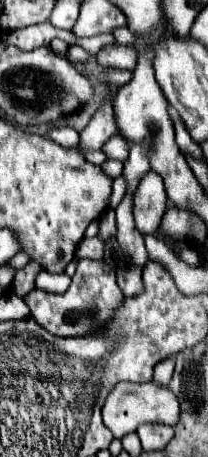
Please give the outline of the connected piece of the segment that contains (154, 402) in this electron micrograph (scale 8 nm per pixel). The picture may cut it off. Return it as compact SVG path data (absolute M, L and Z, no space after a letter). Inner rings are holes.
M121 382L111 390L111 394L103 406L103 422L113 432L115 438L123 438L125 434L135 432L137 426L147 424L147 422L175 426L179 422L179 412L181 412L179 400L175 394L171 394L171 390L167 386L159 386L153 382L147 382L147 384Z

